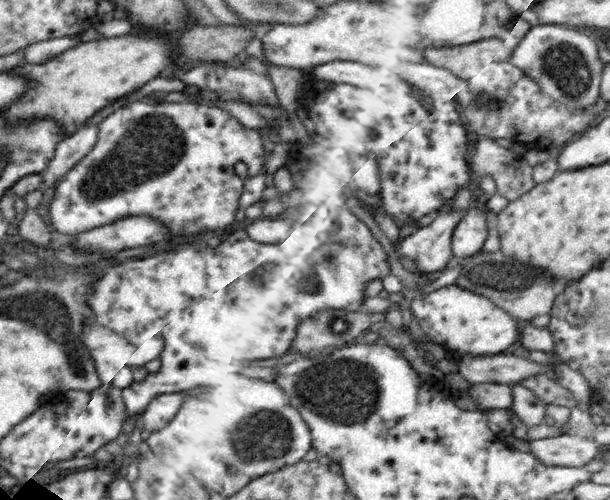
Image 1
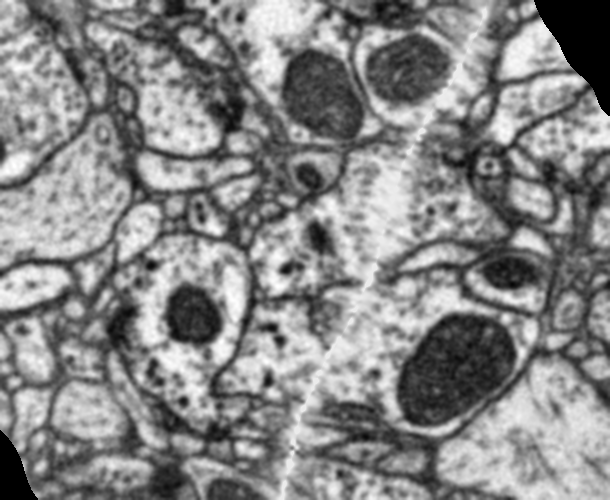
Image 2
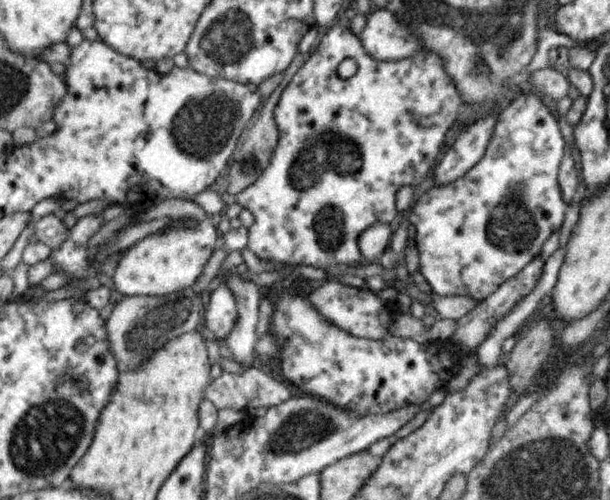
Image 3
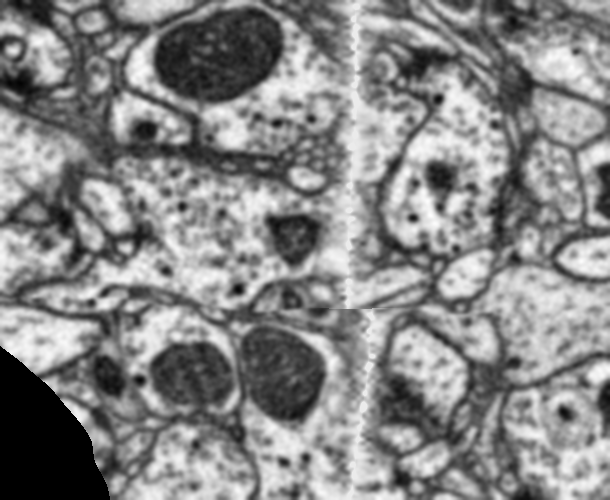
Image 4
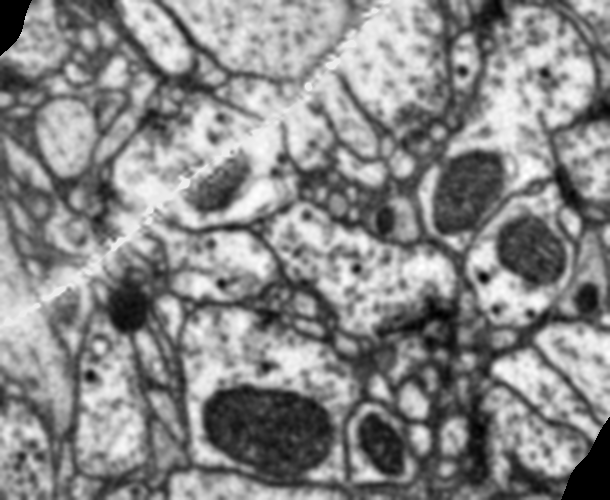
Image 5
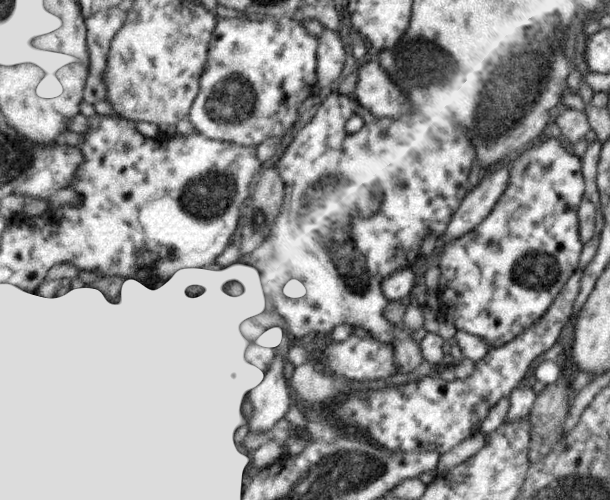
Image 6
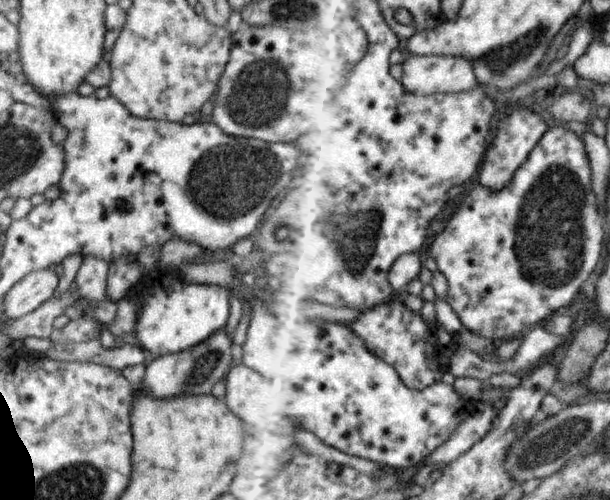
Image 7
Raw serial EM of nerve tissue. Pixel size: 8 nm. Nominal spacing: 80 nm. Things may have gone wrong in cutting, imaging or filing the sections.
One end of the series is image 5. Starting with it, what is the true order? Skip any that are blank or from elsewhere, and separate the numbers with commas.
5, 2, 4, 7, 1, 3, 6

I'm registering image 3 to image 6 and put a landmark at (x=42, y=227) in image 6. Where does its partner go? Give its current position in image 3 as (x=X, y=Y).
(x=35, y=160)

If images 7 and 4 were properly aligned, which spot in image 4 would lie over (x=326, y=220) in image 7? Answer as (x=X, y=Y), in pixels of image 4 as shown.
(x=289, y=264)

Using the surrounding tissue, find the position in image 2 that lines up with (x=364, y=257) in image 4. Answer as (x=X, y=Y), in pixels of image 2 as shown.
(x=242, y=223)

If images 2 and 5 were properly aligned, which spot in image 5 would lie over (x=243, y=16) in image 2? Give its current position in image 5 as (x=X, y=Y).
(x=500, y=81)

